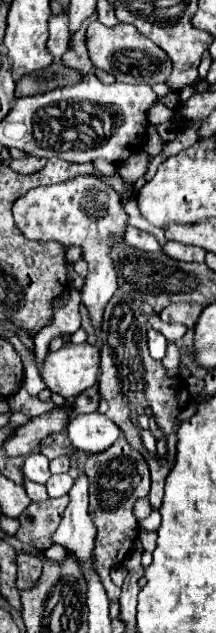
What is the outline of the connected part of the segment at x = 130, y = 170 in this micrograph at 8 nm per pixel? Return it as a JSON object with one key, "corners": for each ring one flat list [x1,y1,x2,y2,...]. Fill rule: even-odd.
{"corners":[[140,150,140,152,136,152,136,156,130,156,128,158,128,164,120,164,118,166,118,172,120,172,120,176,124,176,124,180,126,182,136,182,138,178,142,178,144,174,146,174,146,170,148,170,148,156,146,156,146,152,144,150]]}

